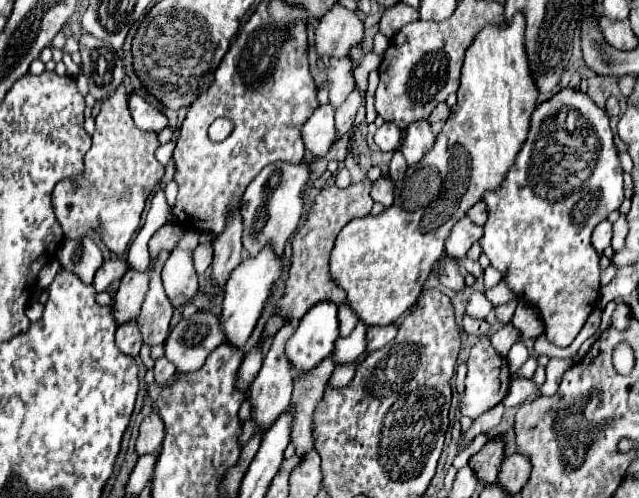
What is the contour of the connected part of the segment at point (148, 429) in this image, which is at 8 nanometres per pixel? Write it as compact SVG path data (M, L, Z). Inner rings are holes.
M154 410L150 416L144 418L144 422L140 426L140 434L136 440L136 452L142 456L142 454L152 454L152 452L160 450L164 434L166 434L164 422L162 422L160 414Z

